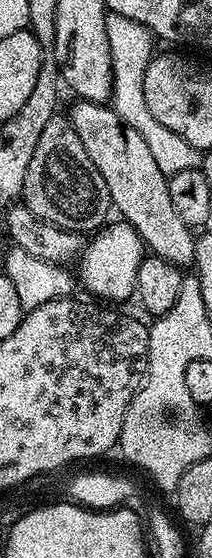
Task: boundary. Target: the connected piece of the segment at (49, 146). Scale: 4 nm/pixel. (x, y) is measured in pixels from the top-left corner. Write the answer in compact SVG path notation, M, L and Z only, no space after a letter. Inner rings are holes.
M54 115L42 128L41 137L33 149L32 157L29 158L29 167L25 171L21 201L29 211L33 211L35 217L40 217L42 221L48 221L51 225L62 229L69 229L76 235L83 235L86 229L98 230L108 220L107 209L109 213L112 208L109 187L101 171L93 163L93 159L89 159L89 151L85 151L77 131L66 116Z

